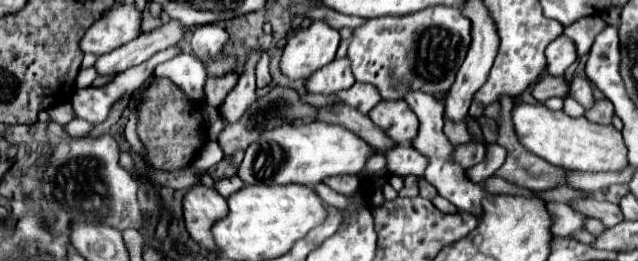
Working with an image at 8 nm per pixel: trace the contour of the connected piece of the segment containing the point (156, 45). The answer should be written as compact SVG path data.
M169 20L167 24L161 24L159 28L145 32L139 38L113 50L113 54L99 56L99 60L95 62L95 68L99 74L123 72L131 66L137 66L149 60L159 50L165 50L167 46L177 44L179 40L183 40L183 36L185 36L183 24L179 20Z

